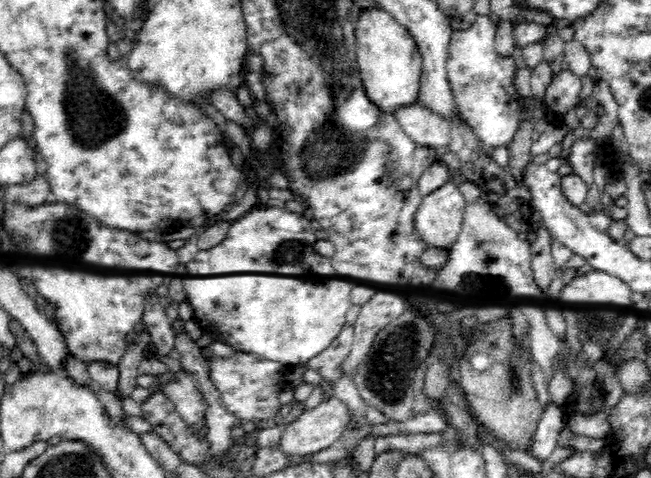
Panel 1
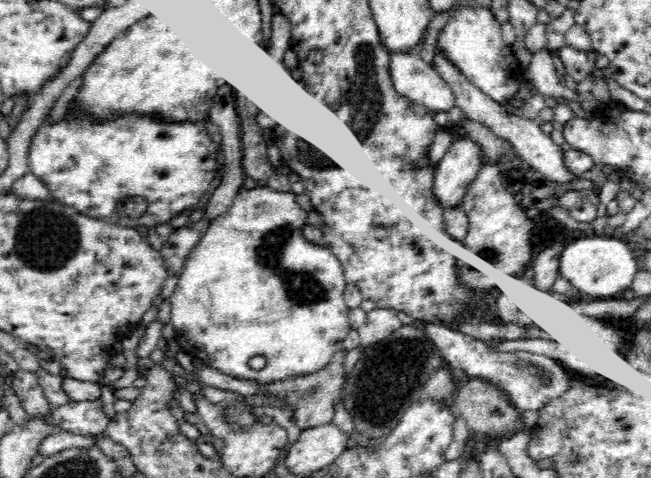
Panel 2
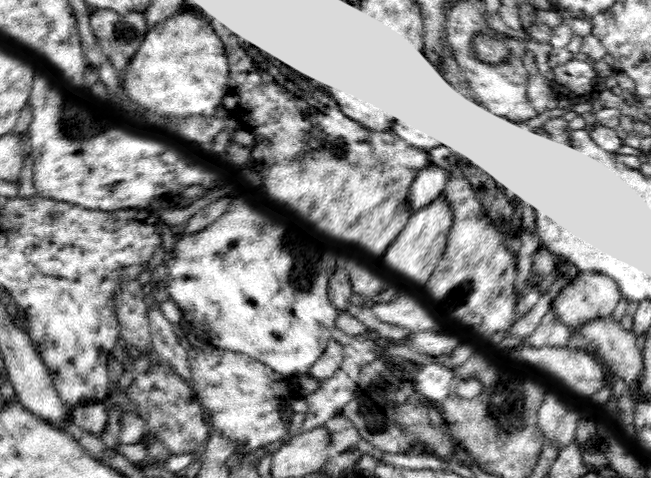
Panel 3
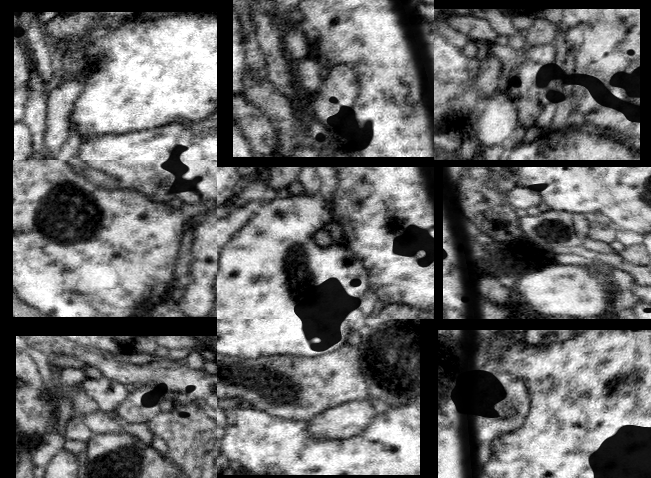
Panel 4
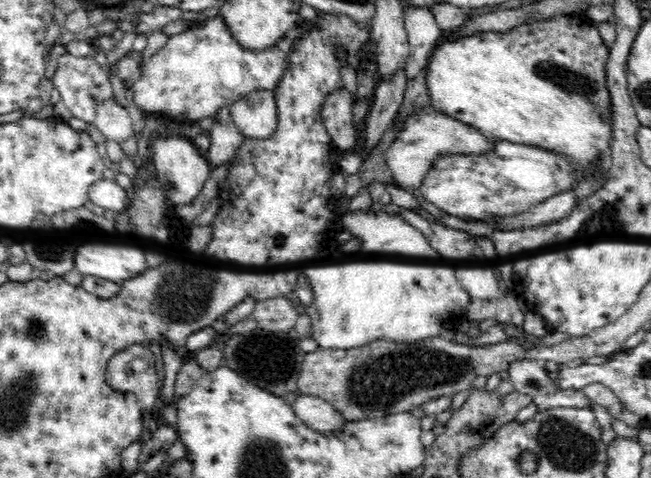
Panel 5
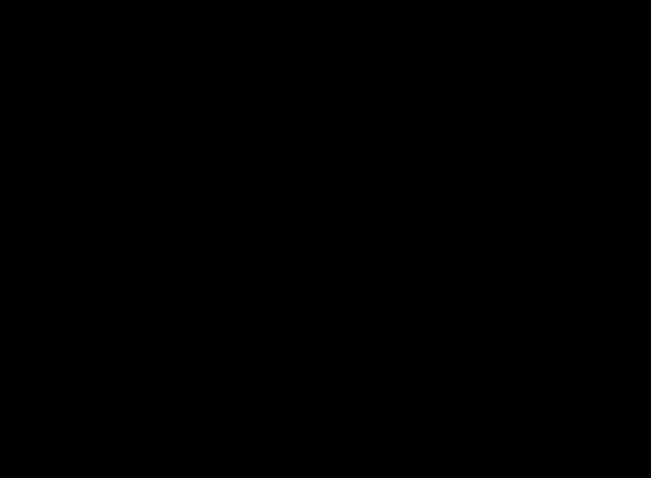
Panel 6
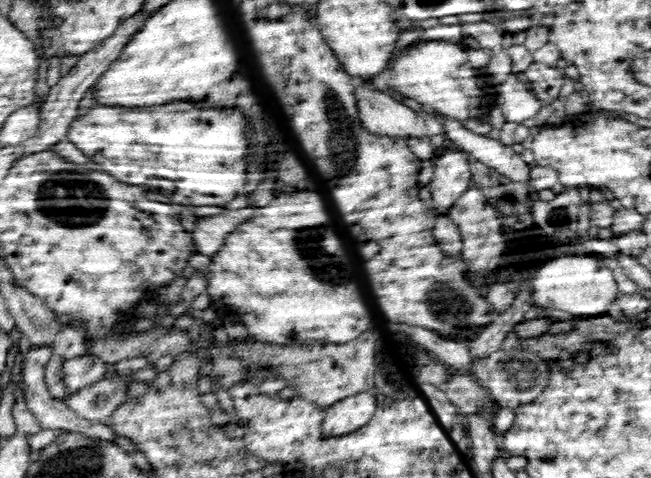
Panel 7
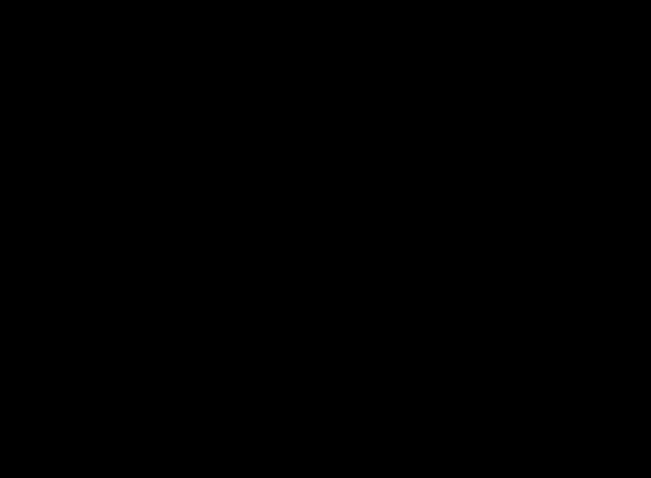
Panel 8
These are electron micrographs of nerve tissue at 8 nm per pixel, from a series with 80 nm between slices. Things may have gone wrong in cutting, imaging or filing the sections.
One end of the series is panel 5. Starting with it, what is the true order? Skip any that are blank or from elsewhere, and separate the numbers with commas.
5, 4, 7, 2, 1, 3

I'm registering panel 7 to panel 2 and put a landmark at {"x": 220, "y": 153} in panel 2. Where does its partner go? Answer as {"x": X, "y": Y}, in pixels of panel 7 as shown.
{"x": 254, "y": 151}

